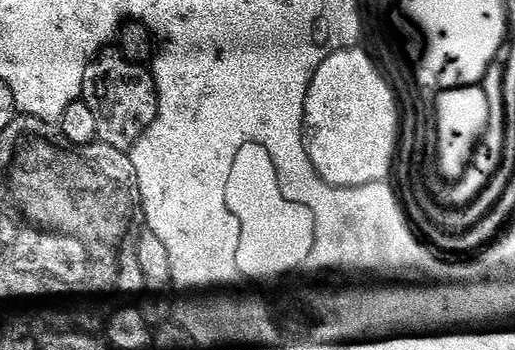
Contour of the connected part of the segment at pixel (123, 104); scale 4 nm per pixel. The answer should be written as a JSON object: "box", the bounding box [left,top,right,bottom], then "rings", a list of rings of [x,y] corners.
{"box":[81,49,157,152],"rings":[[[113,49],[106,50],[87,65],[81,98],[87,105],[91,105],[91,113],[95,113],[95,121],[99,125],[98,140],[123,152],[128,152],[141,140],[141,135],[157,116],[157,83],[153,79],[152,70],[140,63],[127,61]]]}

